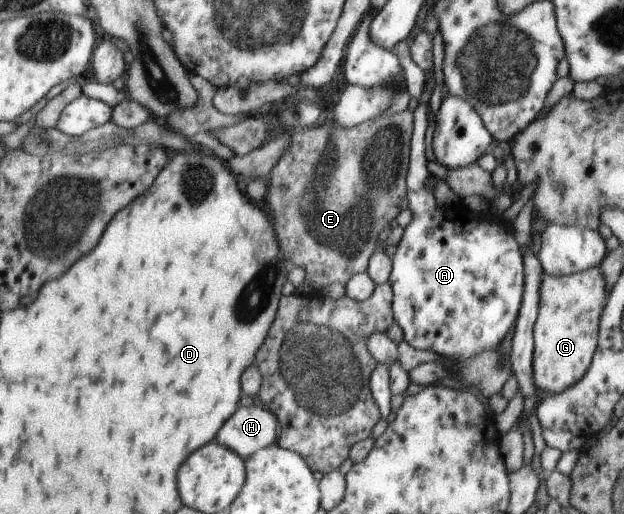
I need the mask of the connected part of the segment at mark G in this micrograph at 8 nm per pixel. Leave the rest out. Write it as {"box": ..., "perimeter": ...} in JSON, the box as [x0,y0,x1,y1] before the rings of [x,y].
{"box":[532,266,608,395],"perimeter":[[[600,266],[564,276],[542,272],[540,306],[532,330],[532,372],[534,384],[542,395],[560,394],[576,385],[586,374],[596,352],[600,319],[608,295]]]}

